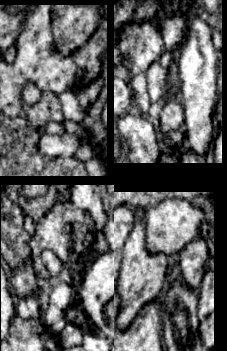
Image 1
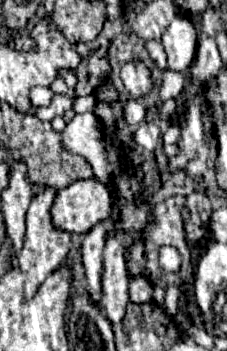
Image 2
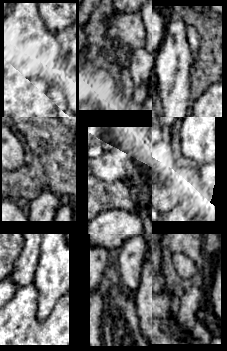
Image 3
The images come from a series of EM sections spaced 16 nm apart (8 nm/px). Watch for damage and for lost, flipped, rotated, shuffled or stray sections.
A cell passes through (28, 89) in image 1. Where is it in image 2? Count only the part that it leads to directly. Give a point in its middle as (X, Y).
(41, 96)

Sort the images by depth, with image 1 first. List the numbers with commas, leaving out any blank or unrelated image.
1, 3, 2

